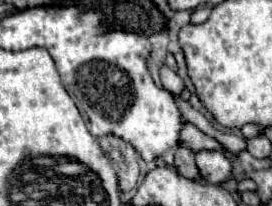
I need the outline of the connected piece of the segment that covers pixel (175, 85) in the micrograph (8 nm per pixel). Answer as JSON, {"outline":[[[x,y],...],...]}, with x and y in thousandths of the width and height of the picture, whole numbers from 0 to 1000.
{"outline":[[[592,316],[592,335],[585,335],[585,374],[592,374],[592,413],[599,413],[621,451],[636,451],[643,471],[673,442],[673,393],[665,393],[658,364],[636,354],[614,316]]]}

